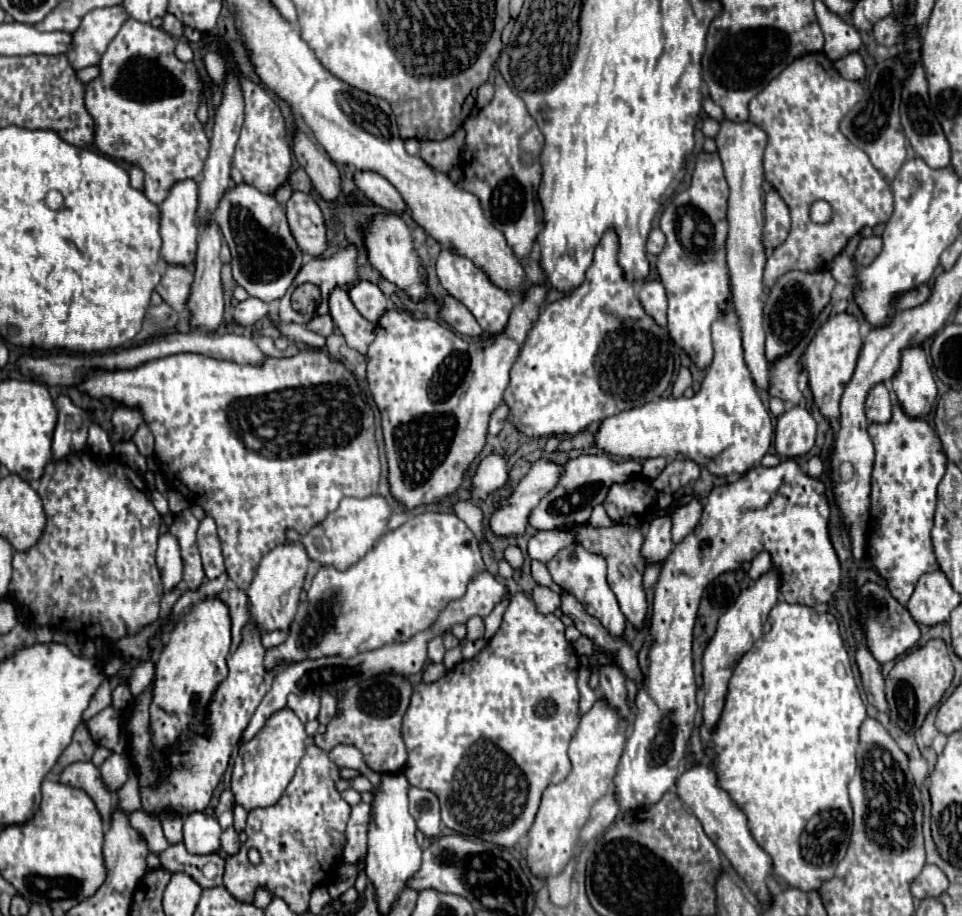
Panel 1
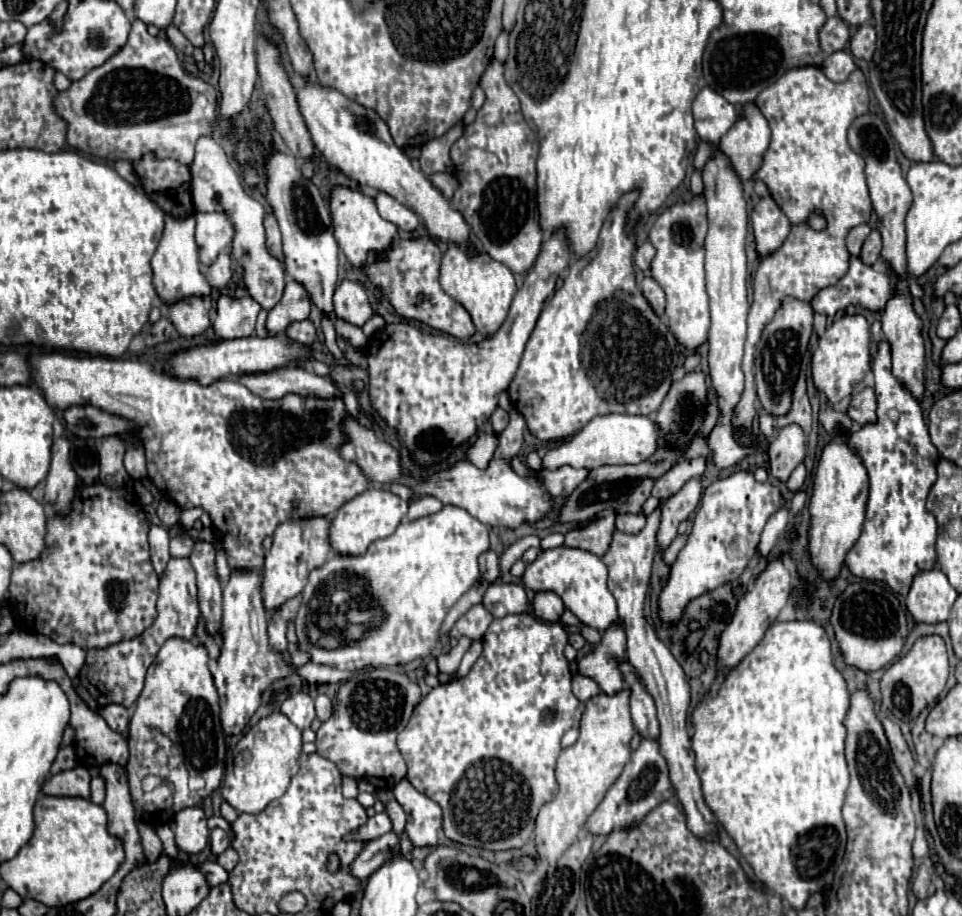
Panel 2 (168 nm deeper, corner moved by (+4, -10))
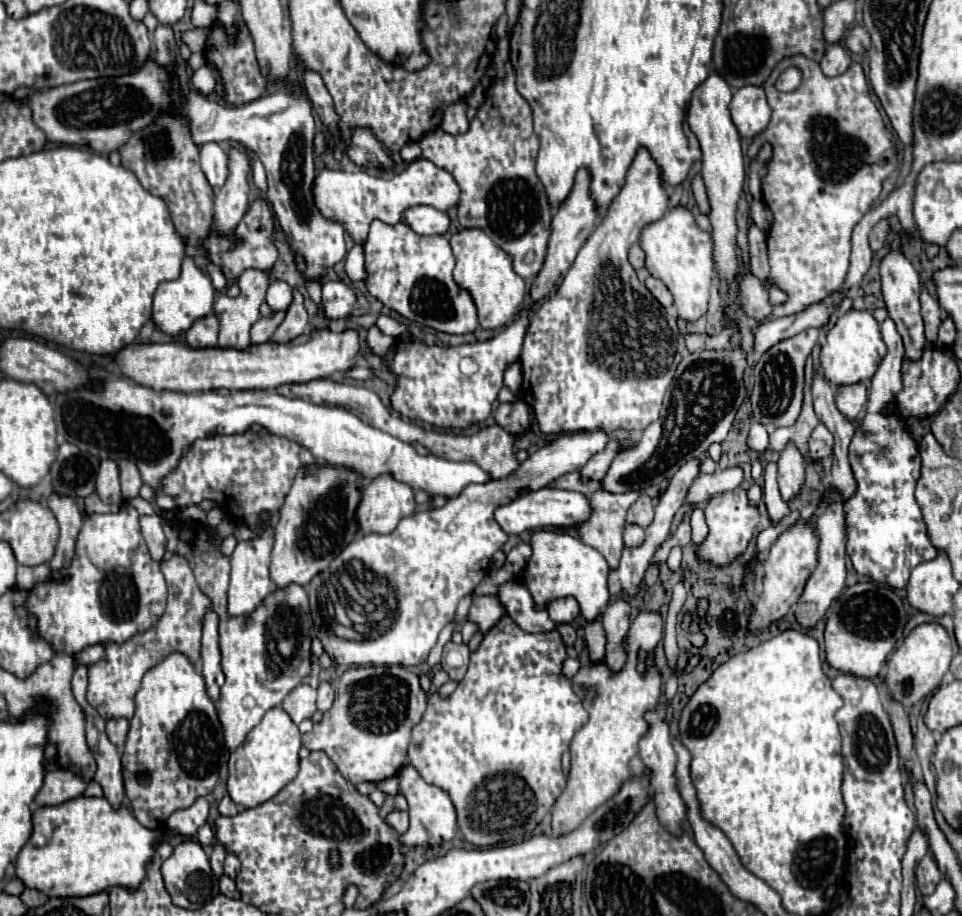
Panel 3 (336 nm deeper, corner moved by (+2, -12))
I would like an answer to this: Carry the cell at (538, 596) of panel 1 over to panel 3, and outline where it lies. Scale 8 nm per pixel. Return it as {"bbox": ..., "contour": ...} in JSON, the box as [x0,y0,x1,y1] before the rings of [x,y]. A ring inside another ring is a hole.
{"bbox":[546,597,578,623],"contour":[[[564,597],[564,599],[554,599],[546,605],[546,611],[554,623],[570,623],[578,613],[578,603],[574,597]]]}

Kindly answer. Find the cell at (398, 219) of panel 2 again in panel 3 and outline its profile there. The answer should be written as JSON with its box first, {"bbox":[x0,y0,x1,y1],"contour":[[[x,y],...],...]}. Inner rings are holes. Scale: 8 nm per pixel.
{"bbox":[402,205,450,235],"contour":[[[428,205],[408,207],[402,213],[402,217],[404,217],[404,223],[408,223],[418,235],[442,235],[450,227],[448,213]]]}

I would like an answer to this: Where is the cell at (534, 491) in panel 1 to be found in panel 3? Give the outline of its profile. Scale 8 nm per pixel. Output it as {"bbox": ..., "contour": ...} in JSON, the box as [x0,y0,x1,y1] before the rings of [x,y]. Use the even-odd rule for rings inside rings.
{"bbox":[580,443,618,481],"contour":[[[610,443],[610,447],[606,447],[606,451],[594,455],[582,469],[580,469],[580,477],[584,481],[600,481],[602,475],[606,475],[606,467],[610,467],[614,455],[618,455],[618,445]]]}

